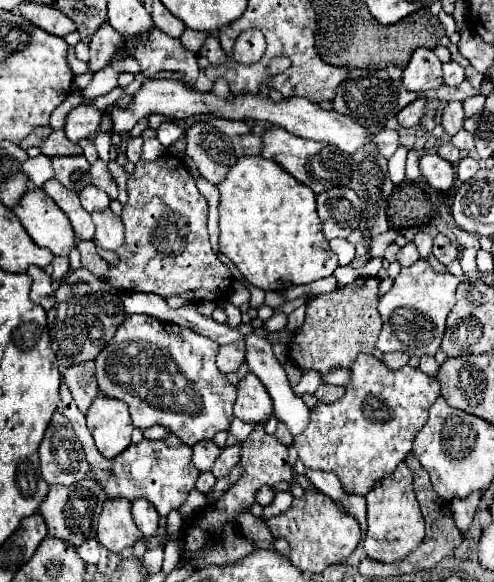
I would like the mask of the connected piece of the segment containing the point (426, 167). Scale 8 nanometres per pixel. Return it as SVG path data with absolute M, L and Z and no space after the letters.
M425 152L419 158L419 170L421 170L421 176L427 180L427 184L435 190L447 192L453 186L455 168L435 152Z

